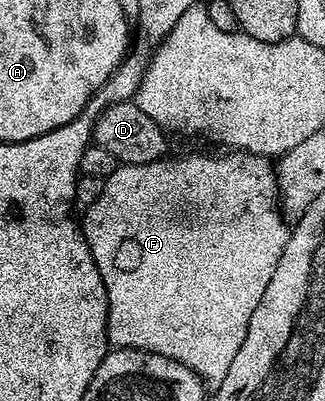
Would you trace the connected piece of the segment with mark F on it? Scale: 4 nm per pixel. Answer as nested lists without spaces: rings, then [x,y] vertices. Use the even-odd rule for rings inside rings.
[[[246,151],[224,154],[228,155],[220,155],[217,159],[211,159],[208,155],[180,155],[177,159],[165,157],[142,165],[126,163],[117,166],[116,171],[104,180],[102,193],[98,193],[98,201],[94,201],[94,205],[90,205],[83,212],[84,223],[82,219],[84,240],[106,285],[109,344],[116,349],[133,347],[178,361],[199,375],[208,385],[218,385],[222,377],[226,377],[238,349],[242,349],[250,317],[254,309],[258,309],[258,301],[262,301],[262,293],[266,293],[270,277],[274,277],[274,269],[282,258],[282,249],[286,249],[290,230],[289,224],[284,224],[286,219],[280,206],[280,186],[276,183],[273,160],[267,155],[249,155]]]

